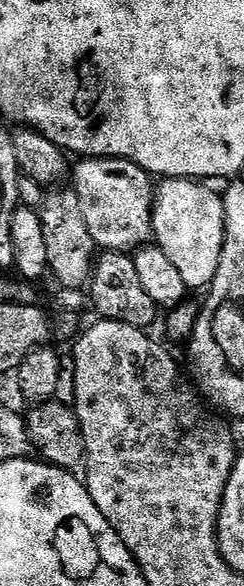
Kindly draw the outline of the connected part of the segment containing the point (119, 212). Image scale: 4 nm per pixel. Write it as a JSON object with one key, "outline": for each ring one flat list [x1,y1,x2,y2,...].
{"outline":[[85,158,76,163,76,166,75,163,73,166,73,189,76,196,83,201,83,213,87,215,89,236,95,238,96,247,107,252,127,252,144,245,153,234,152,175,124,158]]}

